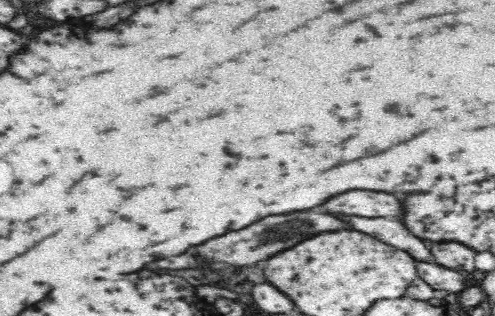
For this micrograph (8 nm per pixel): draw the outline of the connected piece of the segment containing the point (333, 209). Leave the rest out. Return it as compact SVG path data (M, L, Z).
M354 190L354 192L338 194L330 200L326 200L322 204L322 208L330 214L382 218L382 216L398 216L400 202L392 194Z

